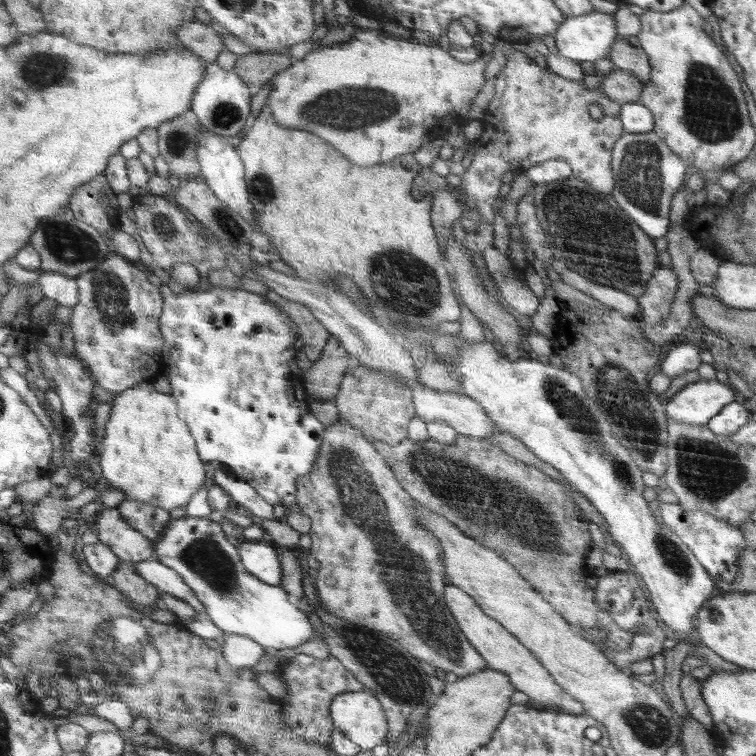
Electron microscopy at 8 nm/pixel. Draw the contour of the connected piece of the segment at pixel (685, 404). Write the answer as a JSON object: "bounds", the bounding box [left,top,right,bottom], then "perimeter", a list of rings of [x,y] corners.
{"bounds":[668,379,734,425],"perimeter":[[[700,379],[689,383],[668,400],[668,418],[692,425],[706,425],[718,416],[727,405],[734,402],[734,392],[729,384],[717,379]]]}

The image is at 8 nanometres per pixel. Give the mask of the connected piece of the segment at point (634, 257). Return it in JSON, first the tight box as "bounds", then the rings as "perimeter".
{"bounds":[531,176,658,298],"perimeter":[[[574,176],[565,181],[534,184],[531,193],[534,195],[535,207],[538,210],[535,214],[548,241],[547,246],[556,252],[556,260],[562,260],[570,270],[574,270],[580,276],[620,289],[630,296],[638,298],[647,292],[648,284],[655,274],[654,270],[658,268],[658,254],[654,242],[652,237],[623,211],[612,194],[598,192],[587,182]]]}

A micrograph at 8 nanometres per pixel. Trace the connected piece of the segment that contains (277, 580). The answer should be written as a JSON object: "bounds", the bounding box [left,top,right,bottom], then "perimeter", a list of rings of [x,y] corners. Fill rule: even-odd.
{"bounds":[237,539,283,587],"perimeter":[[[268,539],[244,541],[237,548],[243,566],[270,586],[281,587],[283,572],[282,560],[278,560],[274,548],[270,550]]]}

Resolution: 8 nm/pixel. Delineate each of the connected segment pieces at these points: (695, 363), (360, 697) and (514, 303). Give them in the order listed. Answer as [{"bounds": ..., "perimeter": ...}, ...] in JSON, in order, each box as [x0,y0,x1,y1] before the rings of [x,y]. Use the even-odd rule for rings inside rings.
[{"bounds":[660,343,702,378],"perimeter":[[[682,343],[668,352],[664,362],[660,365],[662,374],[668,378],[676,378],[680,374],[696,370],[702,363],[701,348],[690,343]]]},{"bounds":[331,688,390,751],"perimeter":[[[366,688],[334,698],[331,717],[335,728],[351,738],[362,751],[371,751],[390,736],[384,709],[378,698]]]},{"bounds":[482,246,539,317],"perimeter":[[[494,246],[482,251],[482,256],[505,303],[520,314],[530,317],[536,314],[539,300],[528,287],[523,272],[514,267],[507,256],[500,254]]]}]

